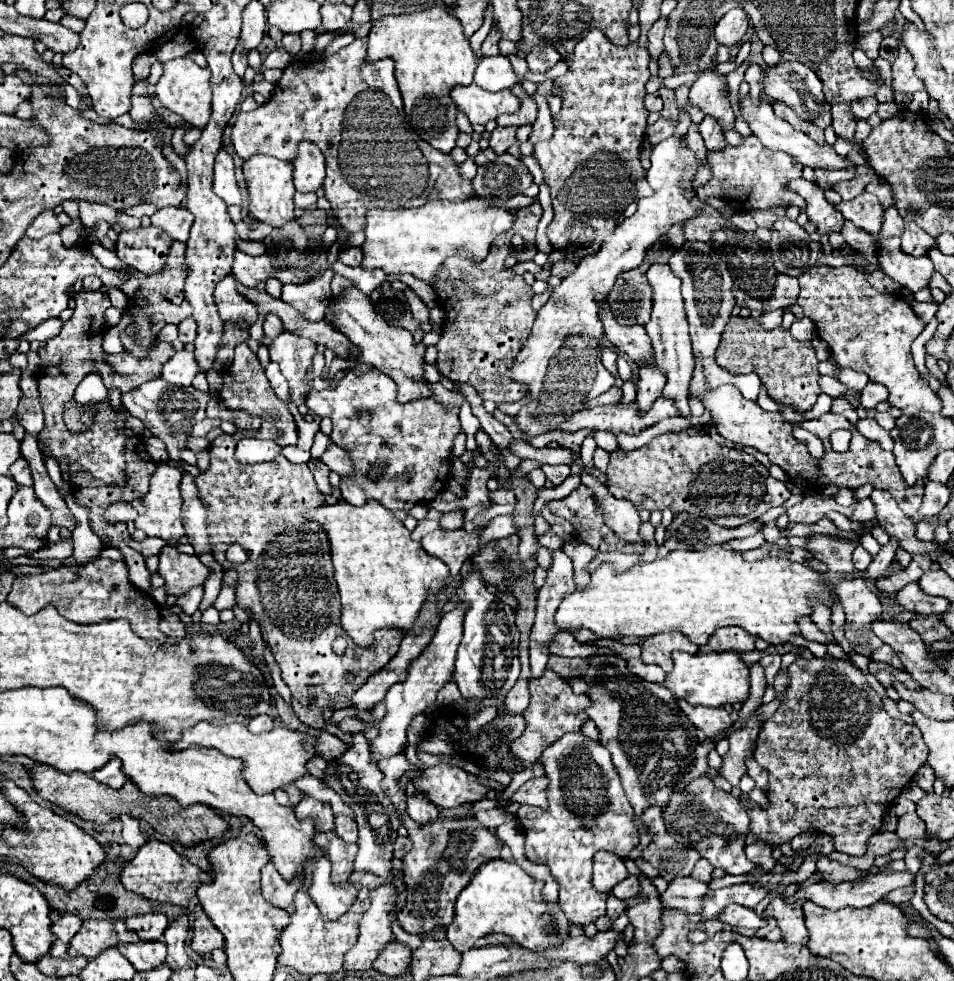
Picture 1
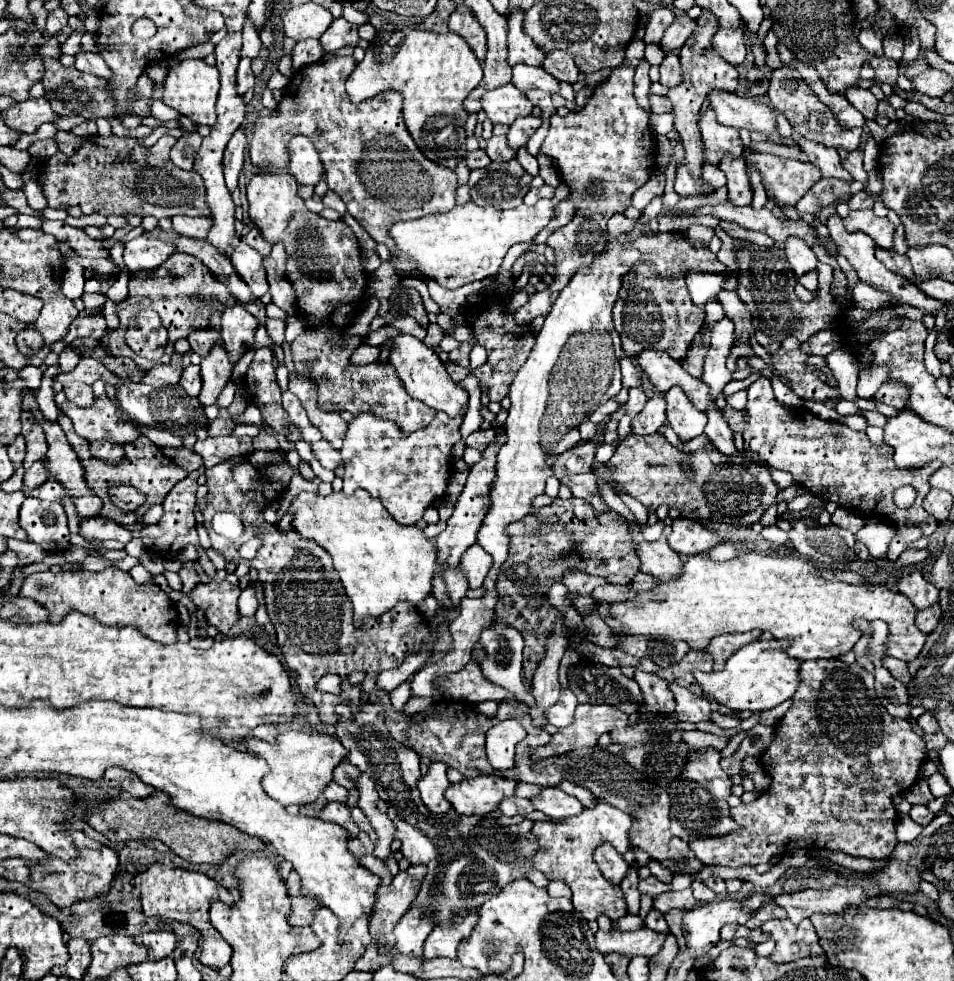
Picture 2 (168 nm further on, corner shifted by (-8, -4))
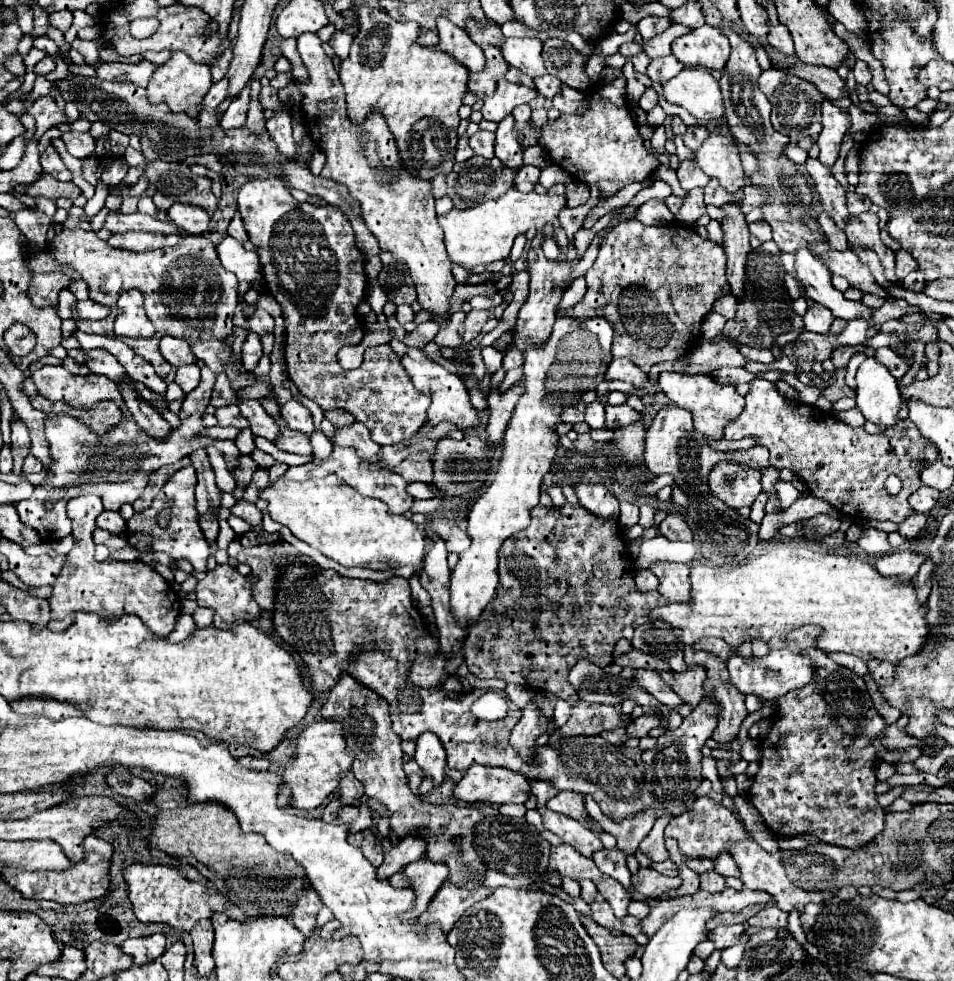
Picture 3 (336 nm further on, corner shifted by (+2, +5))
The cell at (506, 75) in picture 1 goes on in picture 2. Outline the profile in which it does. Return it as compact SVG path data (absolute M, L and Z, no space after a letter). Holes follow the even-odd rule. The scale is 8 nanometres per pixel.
M516 64L512 68L512 84L520 92L528 92L528 90L544 90L548 94L558 92L558 80L556 78L552 78L550 74L546 74L540 68L526 66L526 64Z

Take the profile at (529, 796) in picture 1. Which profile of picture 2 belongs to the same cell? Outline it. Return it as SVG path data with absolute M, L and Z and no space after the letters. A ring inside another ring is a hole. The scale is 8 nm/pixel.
M542 788L536 796L530 798L530 802L534 810L540 810L548 818L554 818L554 820L580 814L584 808L574 796L568 796L560 788Z

